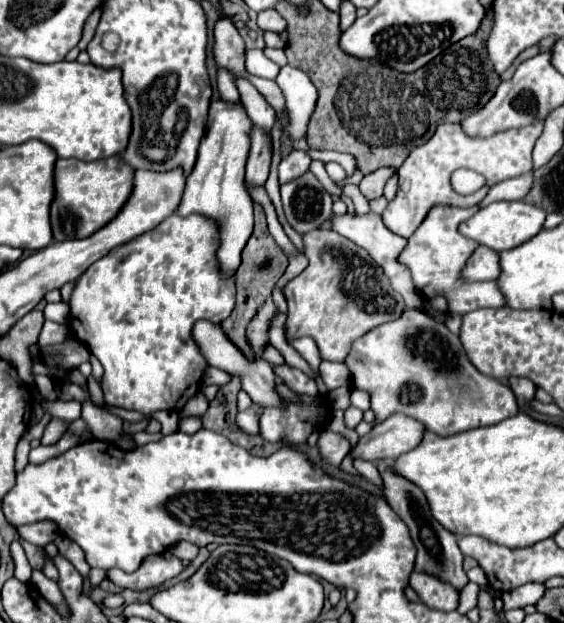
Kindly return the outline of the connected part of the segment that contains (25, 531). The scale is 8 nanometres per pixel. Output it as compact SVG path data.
M47 521L47 523L31 523L31 525L23 525L17 527L21 539L37 545L37 547L45 547L47 543L53 543L53 539L57 537L57 525Z

